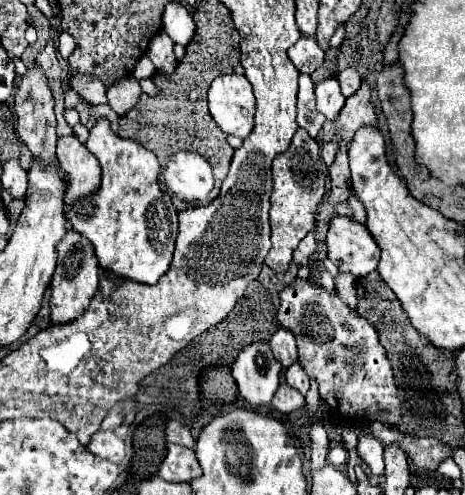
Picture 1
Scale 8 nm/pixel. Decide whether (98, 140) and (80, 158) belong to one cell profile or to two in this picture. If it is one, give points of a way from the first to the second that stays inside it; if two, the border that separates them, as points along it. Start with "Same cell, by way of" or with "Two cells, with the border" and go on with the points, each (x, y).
Two cells, with the border (64, 203), (73, 205), (79, 198), (96, 192), (100, 186), (102, 168), (97, 158), (91, 154), (90, 150), (87, 150), (85, 144)

